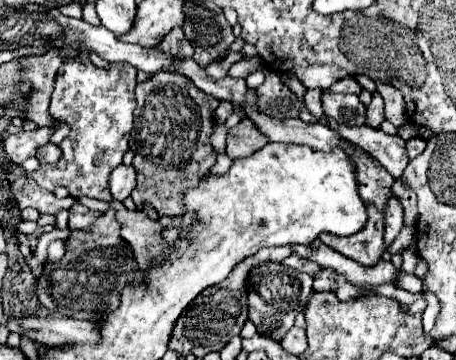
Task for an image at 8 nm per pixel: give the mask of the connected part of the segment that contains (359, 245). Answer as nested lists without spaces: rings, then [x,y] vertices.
[[[368,202],[366,208],[368,208],[368,222],[358,234],[342,238],[334,234],[320,234],[320,240],[362,266],[374,266],[382,258],[384,250],[384,218],[374,208],[374,204]]]

